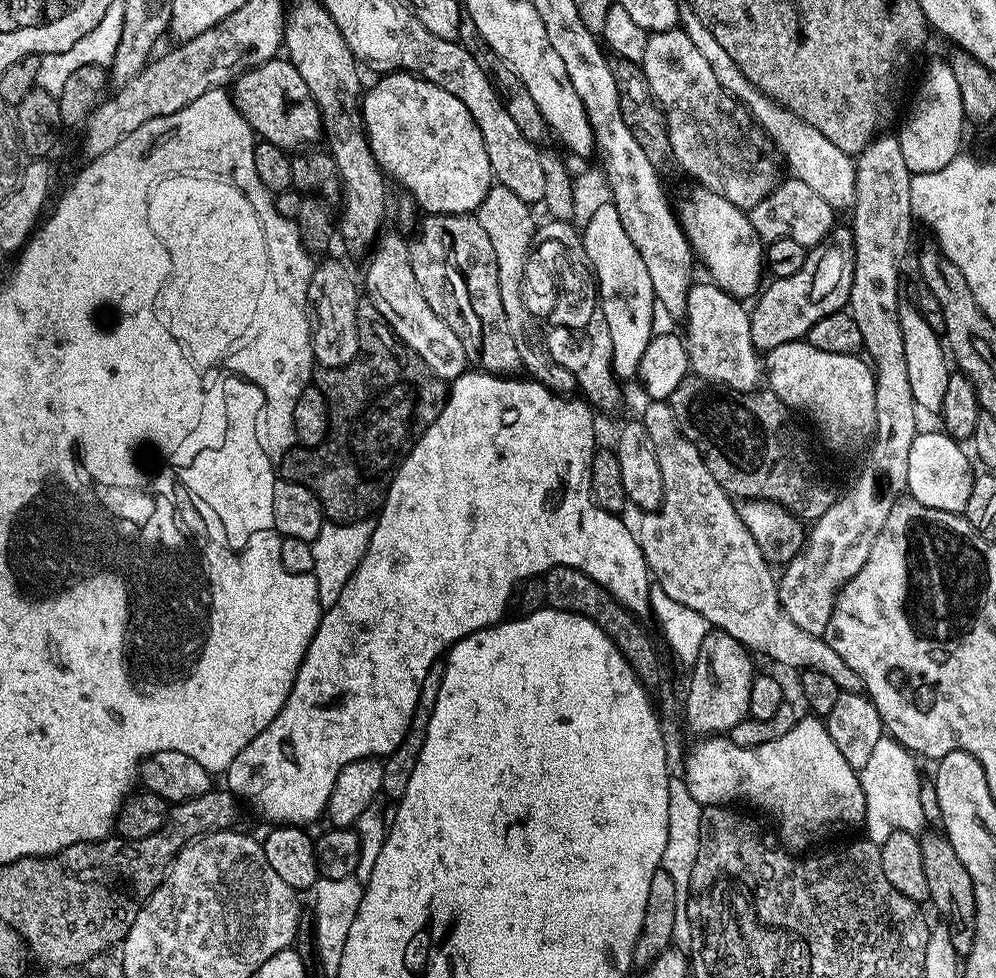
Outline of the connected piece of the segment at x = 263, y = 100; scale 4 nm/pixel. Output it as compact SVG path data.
M286 58L268 60L258 68L243 72L236 77L230 95L236 101L236 109L244 115L246 122L260 140L265 140L285 150L296 150L301 146L311 145L308 144L311 140L319 141L321 139L320 111L310 94L310 86L306 86L302 74L298 74L296 67Z

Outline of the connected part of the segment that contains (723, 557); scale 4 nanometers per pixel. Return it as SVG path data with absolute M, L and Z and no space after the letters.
M648 402L645 405L642 421L646 433L650 434L659 469L662 470L662 481L665 482L660 508L656 511L645 511L640 516L642 518L640 528L638 527L640 548L644 551L648 571L654 577L655 583L662 590L666 590L666 594L670 594L674 602L682 602L682 606L698 610L698 614L706 618L708 625L730 634L730 638L744 645L749 653L757 657L765 656L776 664L785 664L788 668L796 668L795 670L822 670L822 674L838 682L841 692L860 692L860 676L854 674L854 670L850 670L846 662L842 662L842 658L830 647L827 639L824 636L806 634L806 630L794 626L794 622L790 622L790 618L782 610L776 589L778 580L774 572L772 576L773 565L765 560L750 530L746 530L733 497L724 492L718 482L714 482L714 474L706 470L702 454L698 454L698 450L682 434L674 418L674 410L667 402Z

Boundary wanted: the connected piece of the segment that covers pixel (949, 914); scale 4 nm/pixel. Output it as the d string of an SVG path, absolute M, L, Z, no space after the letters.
M928 830L920 836L922 846L922 870L926 874L928 900L936 907L939 919L950 930L950 942L954 944L956 955L967 957L974 946L976 929L976 903L974 902L974 882L966 866L962 866L954 846L950 846L948 837L936 830Z

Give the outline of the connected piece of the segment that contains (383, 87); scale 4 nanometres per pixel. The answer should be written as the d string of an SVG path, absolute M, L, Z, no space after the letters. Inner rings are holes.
M390 72L379 77L380 81L372 89L365 91L362 96L362 111L364 113L364 132L368 136L368 145L378 162L381 172L392 176L405 188L407 195L414 201L417 209L421 208L421 213L445 216L446 214L458 214L467 216L475 213L481 202L486 198L486 194L494 187L494 177L490 166L490 157L486 154L486 142L482 142L482 132L470 118L470 110L466 110L466 102L462 98L454 98L450 90L442 90L442 86L434 86L434 82L424 79L423 76L415 76L413 72Z

